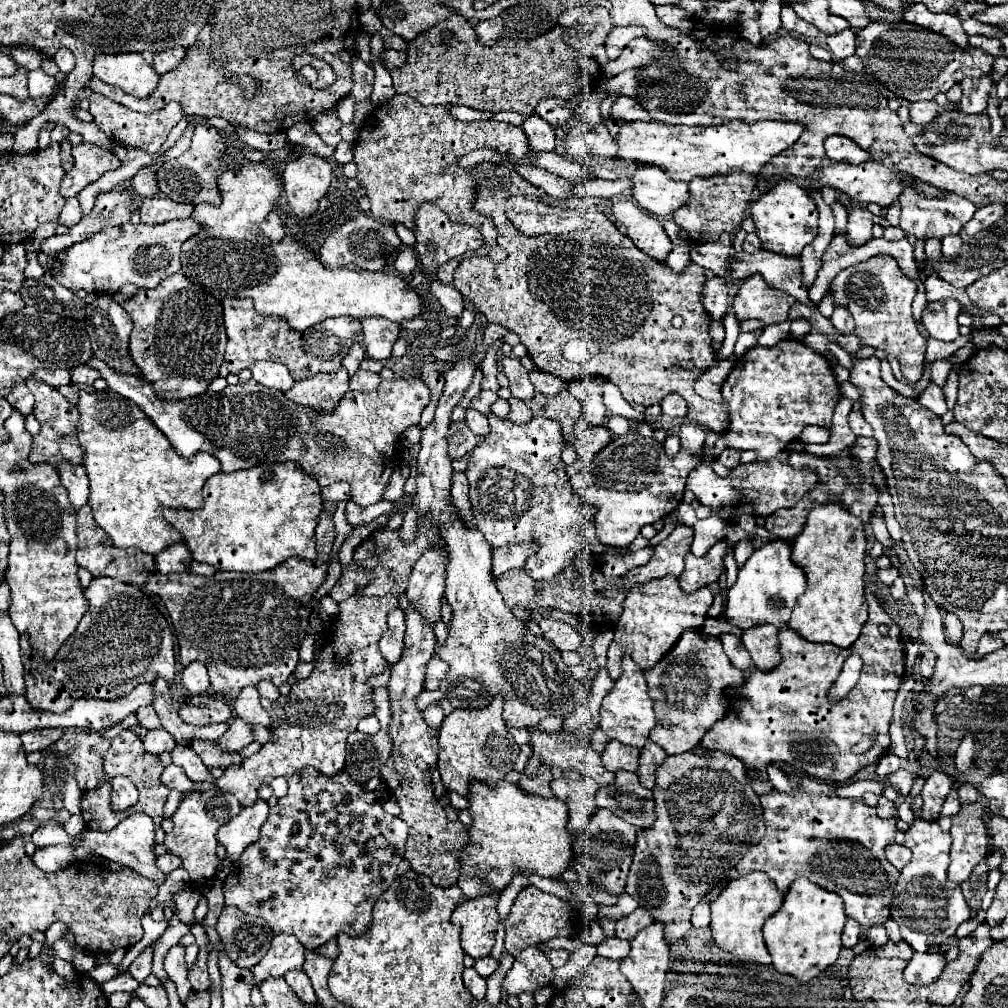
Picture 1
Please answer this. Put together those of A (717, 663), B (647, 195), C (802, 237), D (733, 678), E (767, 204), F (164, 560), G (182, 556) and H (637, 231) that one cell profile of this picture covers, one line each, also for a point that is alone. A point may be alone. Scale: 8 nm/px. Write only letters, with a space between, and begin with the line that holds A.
A D
B
C E
F G
H

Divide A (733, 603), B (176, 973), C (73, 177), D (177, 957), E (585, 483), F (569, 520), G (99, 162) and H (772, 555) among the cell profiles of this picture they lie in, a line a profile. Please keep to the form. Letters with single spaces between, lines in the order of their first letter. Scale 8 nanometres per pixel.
A H
B D
C G
E
F

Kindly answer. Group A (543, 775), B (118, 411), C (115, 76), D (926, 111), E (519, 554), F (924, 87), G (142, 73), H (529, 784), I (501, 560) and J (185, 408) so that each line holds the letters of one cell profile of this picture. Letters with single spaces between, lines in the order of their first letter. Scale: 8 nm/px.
A H
B
C G
D
E I
F
J

